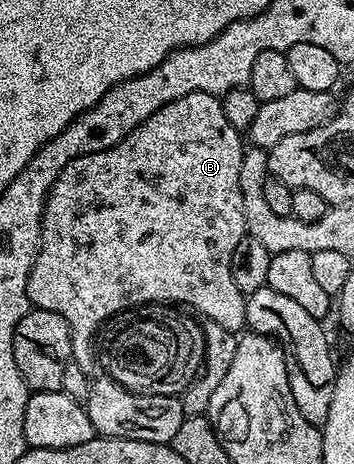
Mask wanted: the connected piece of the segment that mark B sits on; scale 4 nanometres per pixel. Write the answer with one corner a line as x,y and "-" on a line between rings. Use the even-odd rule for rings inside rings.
193,93
184,95
184,99
176,99
160,107
156,115
144,119
144,123
140,123
140,127
136,127
120,143
116,143
116,147
108,147
108,151
96,151
92,155
72,159
66,164
64,171
60,171
56,183
46,196
46,206
42,212
42,239
38,253
34,257
34,266
30,269
26,296
29,297
33,308
56,311
56,315
60,315
60,319
68,323
72,335
72,357
78,362
80,371
84,371
84,375
88,375
91,379
103,376
103,366
96,356
96,334
103,328
104,323
115,313
140,305
151,303
173,303
178,307
191,305
195,309
193,310
195,314
212,319
220,323
220,327
233,333
238,333
246,325
246,297
240,291
240,287
236,287
230,270
232,251
236,251
236,243
240,243
240,239
247,236
244,199
240,195
240,163
243,152
243,134
228,123
223,102
213,93

